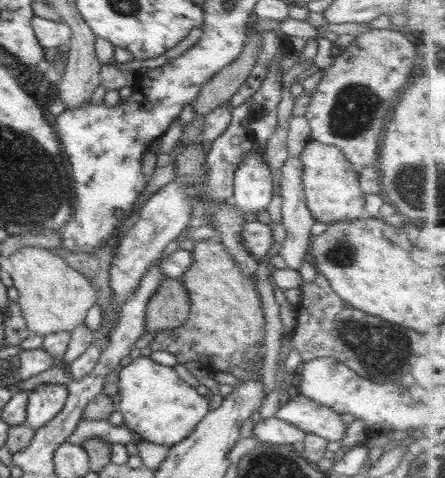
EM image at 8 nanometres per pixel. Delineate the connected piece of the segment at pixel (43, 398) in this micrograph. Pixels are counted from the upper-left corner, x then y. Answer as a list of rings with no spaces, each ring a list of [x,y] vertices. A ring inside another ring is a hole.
[[[59,383],[41,384],[29,391],[26,423],[36,428],[46,425],[62,411],[68,394],[67,386]]]

